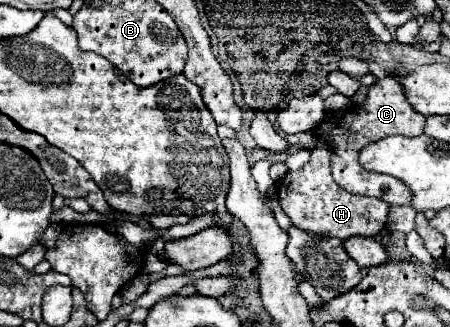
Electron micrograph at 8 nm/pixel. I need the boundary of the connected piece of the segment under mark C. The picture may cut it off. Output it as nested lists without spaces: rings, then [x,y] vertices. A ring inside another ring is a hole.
[[[387,76],[383,80],[377,80],[367,94],[367,100],[361,106],[349,106],[347,110],[333,112],[333,116],[325,116],[323,122],[317,126],[317,134],[333,146],[333,160],[331,160],[331,174],[335,182],[351,192],[351,194],[361,194],[361,196],[377,196],[383,198],[389,204],[397,206],[411,206],[413,202],[413,192],[409,186],[405,186],[401,180],[395,180],[393,176],[379,174],[379,172],[369,172],[359,164],[359,152],[371,144],[377,142],[385,136],[404,135],[407,137],[419,136],[423,133],[422,114],[417,113],[405,98],[403,86],[397,76]]]

